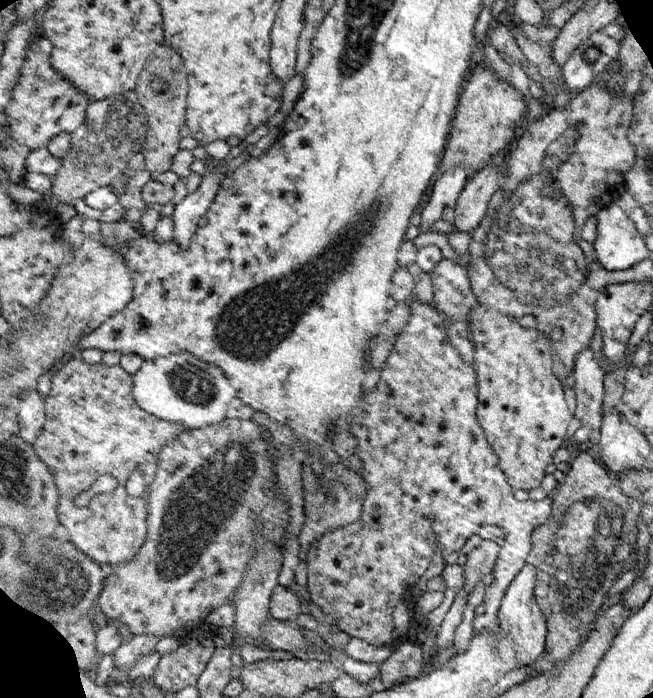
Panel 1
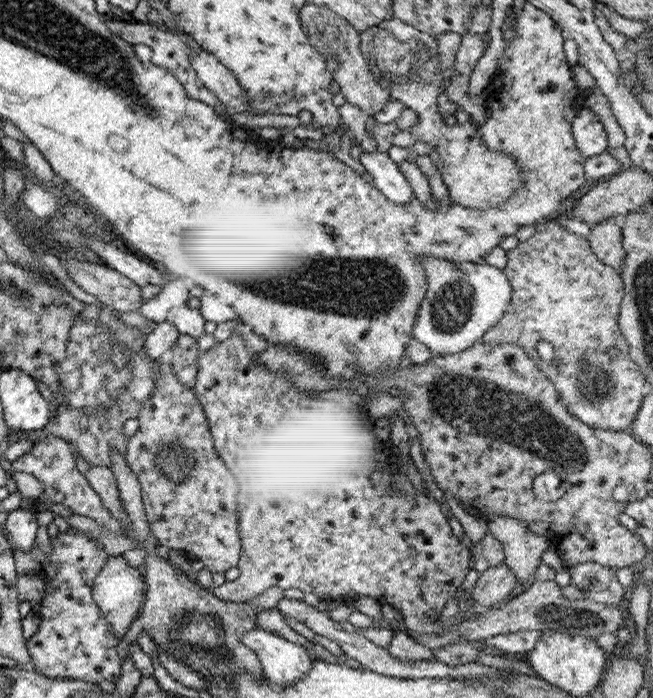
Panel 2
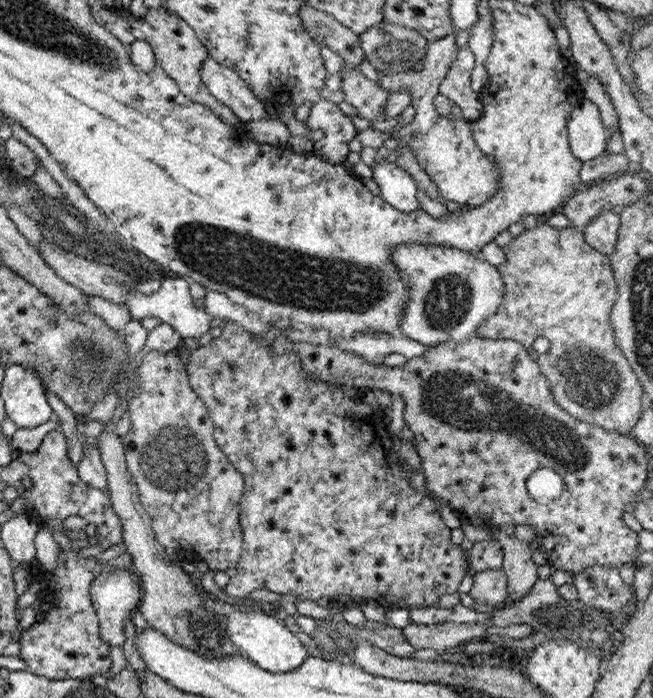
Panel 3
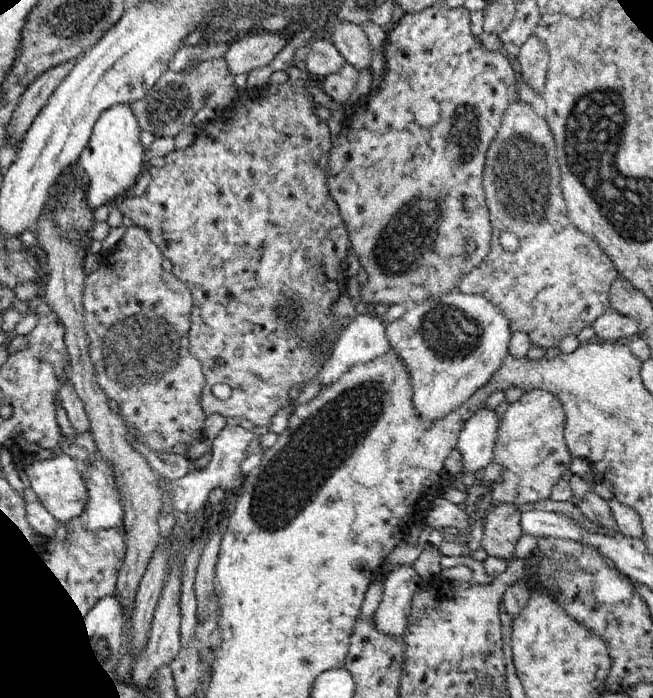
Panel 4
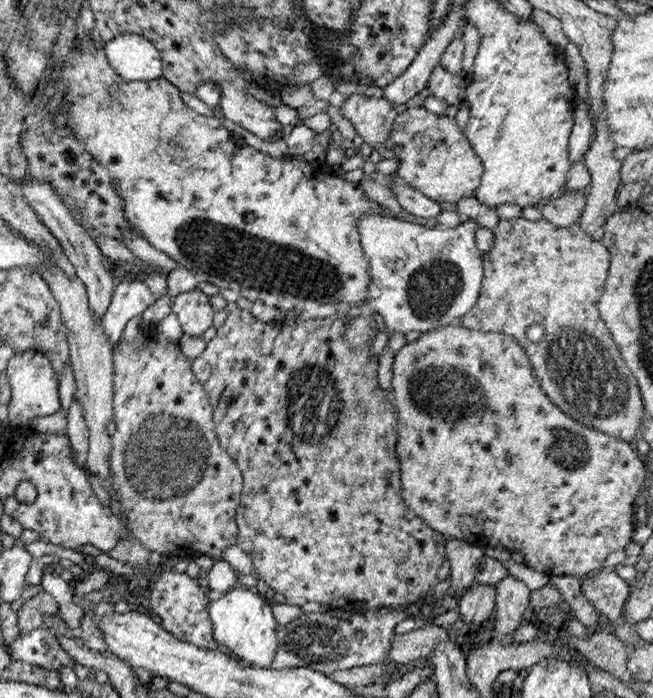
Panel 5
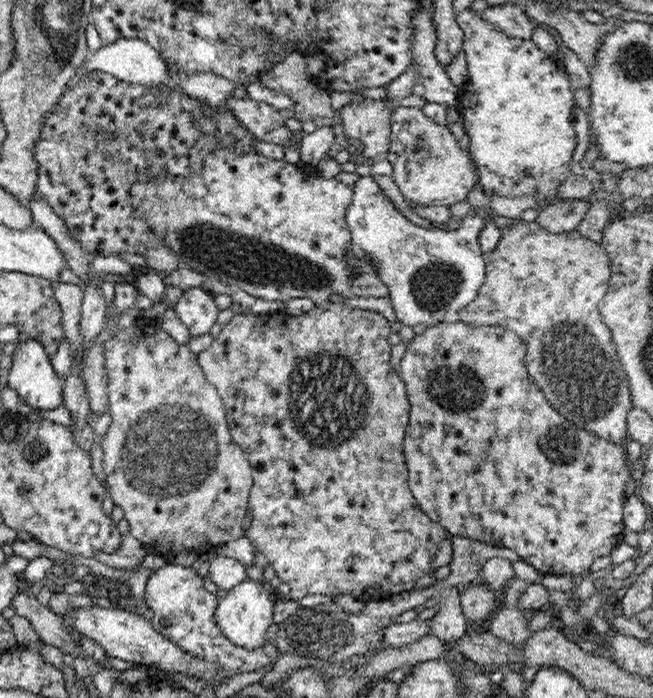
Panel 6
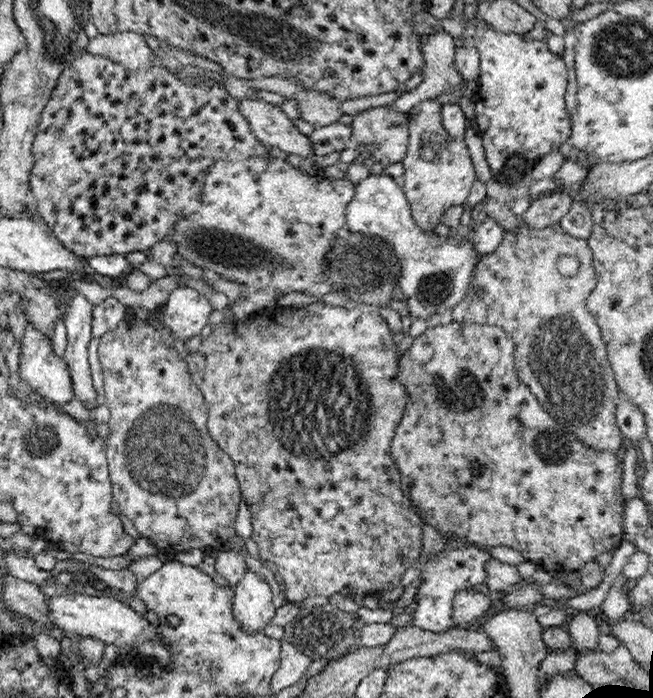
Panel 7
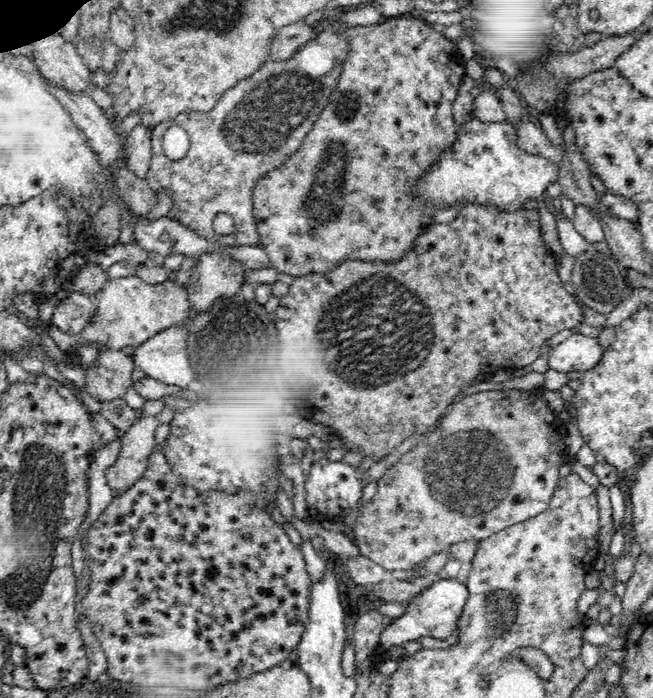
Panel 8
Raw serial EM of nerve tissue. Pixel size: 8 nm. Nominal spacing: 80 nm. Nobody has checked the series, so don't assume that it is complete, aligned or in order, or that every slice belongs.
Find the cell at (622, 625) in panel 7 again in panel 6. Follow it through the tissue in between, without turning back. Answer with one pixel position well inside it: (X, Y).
(634, 656)

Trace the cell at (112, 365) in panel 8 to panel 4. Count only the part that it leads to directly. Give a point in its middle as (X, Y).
(501, 529)

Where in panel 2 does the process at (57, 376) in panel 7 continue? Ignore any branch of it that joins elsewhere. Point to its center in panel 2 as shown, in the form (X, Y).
(23, 409)

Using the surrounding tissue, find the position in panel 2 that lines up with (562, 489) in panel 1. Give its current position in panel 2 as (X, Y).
(194, 590)

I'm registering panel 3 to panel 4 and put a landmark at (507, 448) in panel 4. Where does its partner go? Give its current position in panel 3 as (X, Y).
(423, 169)

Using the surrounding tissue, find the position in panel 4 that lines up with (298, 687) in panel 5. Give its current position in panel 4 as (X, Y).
(124, 77)

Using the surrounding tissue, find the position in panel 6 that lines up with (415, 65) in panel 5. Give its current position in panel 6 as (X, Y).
(410, 68)

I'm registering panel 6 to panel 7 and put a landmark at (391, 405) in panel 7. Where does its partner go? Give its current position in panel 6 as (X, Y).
(396, 399)

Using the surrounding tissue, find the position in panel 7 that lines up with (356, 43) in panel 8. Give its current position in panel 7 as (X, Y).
(602, 472)

